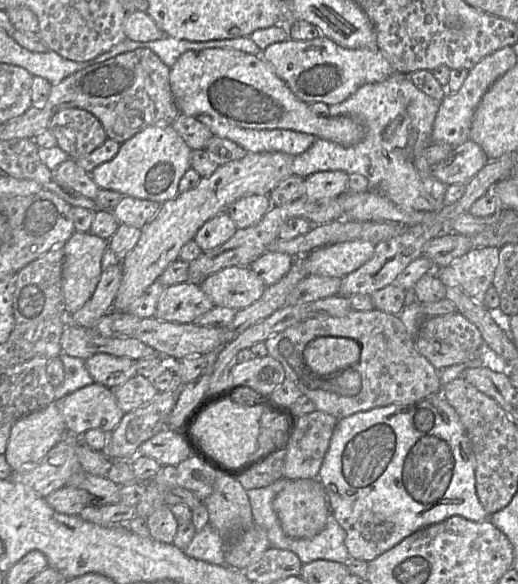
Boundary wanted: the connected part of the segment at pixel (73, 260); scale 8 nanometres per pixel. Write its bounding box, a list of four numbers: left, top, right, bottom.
[62,232,109,314]

